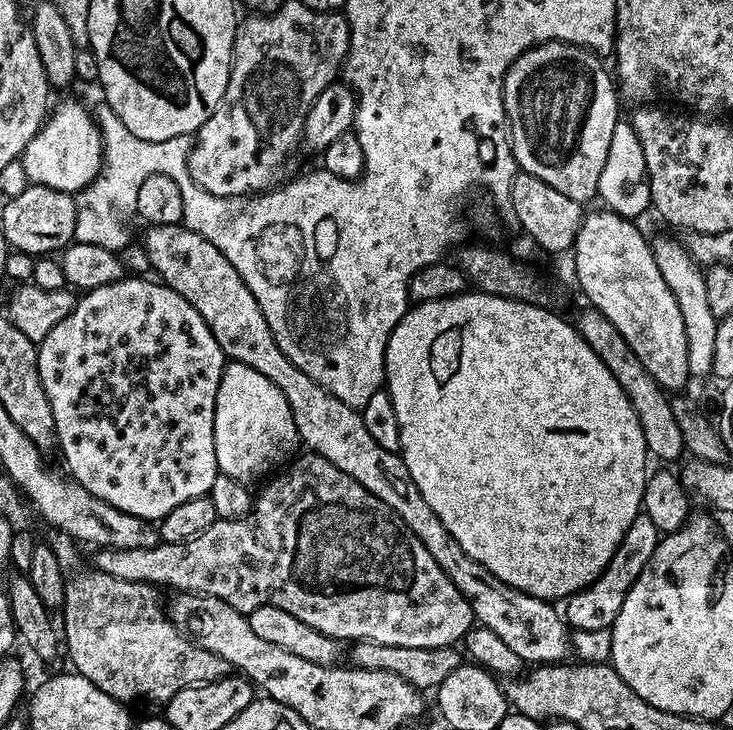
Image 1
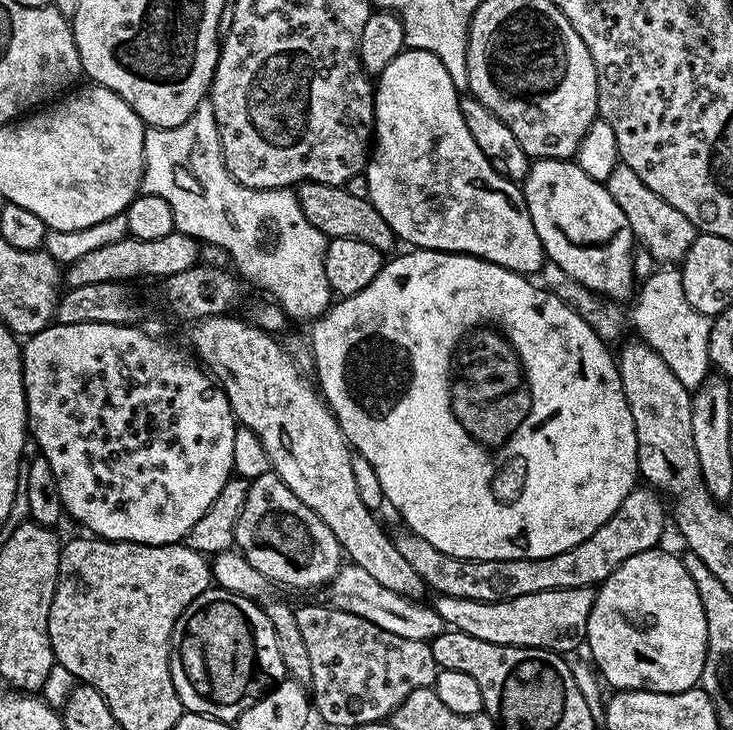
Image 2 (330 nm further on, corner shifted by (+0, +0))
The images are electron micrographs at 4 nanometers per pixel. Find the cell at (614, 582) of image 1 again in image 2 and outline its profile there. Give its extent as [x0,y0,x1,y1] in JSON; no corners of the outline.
[434,587,595,654]

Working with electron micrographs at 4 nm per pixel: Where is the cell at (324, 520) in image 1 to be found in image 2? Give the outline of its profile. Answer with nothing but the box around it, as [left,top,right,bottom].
[402,486,666,602]

